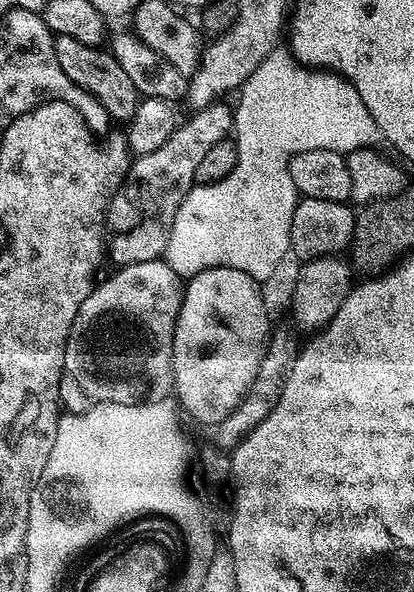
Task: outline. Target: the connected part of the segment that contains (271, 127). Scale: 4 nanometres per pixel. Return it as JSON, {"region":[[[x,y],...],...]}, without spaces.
{"region":[[[284,47],[273,49],[270,55],[266,55],[266,59],[262,59],[262,63],[258,63],[258,67],[254,67],[254,71],[245,79],[244,84],[240,86],[238,96],[240,96],[240,102],[234,105],[234,140],[238,151],[238,159],[234,163],[234,171],[230,171],[230,175],[226,175],[226,179],[222,179],[218,183],[210,183],[209,185],[194,184],[189,193],[182,199],[181,205],[173,217],[172,225],[168,229],[168,241],[165,243],[162,257],[163,260],[168,262],[168,266],[182,279],[191,279],[196,273],[201,273],[214,267],[230,267],[238,271],[246,271],[246,275],[250,275],[255,281],[267,283],[275,275],[276,268],[280,265],[280,260],[286,255],[289,256],[292,247],[290,243],[290,223],[294,219],[294,207],[298,200],[298,194],[294,183],[290,179],[288,158],[295,153],[318,151],[319,149],[347,155],[353,153],[356,149],[370,149],[379,146],[382,141],[378,123],[374,123],[374,115],[370,115],[370,111],[366,111],[366,103],[362,103],[362,95],[358,95],[356,88],[346,78],[341,77],[335,71],[325,71],[320,67],[309,67],[307,64],[297,60]]]}

